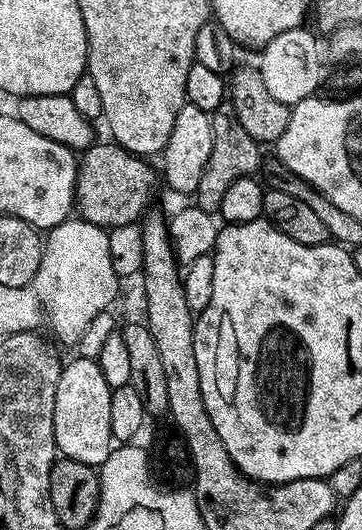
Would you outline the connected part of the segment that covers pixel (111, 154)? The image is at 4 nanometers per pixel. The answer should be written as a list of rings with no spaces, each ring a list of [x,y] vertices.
[[[95,143],[81,154],[74,203],[79,218],[104,230],[135,224],[151,208],[150,200],[160,187],[160,177],[149,160],[113,143]]]

